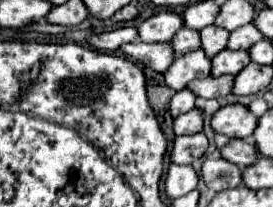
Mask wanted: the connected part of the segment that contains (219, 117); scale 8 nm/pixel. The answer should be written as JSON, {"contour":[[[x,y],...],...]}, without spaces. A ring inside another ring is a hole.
{"contour":[[[229,104],[219,108],[211,118],[211,128],[229,138],[247,138],[253,134],[257,118],[243,104]]]}

